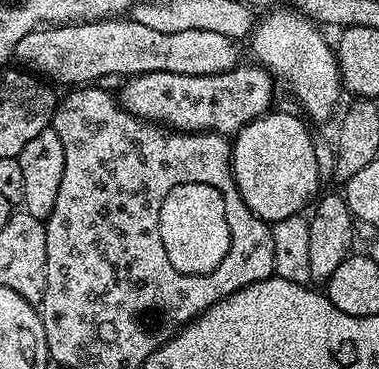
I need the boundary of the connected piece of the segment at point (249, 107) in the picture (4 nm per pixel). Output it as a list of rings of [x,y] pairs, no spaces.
[[[236,65],[231,71],[211,75],[153,71],[131,75],[120,94],[122,108],[137,119],[176,131],[214,131],[233,137],[244,125],[271,110],[276,80],[264,67]]]

